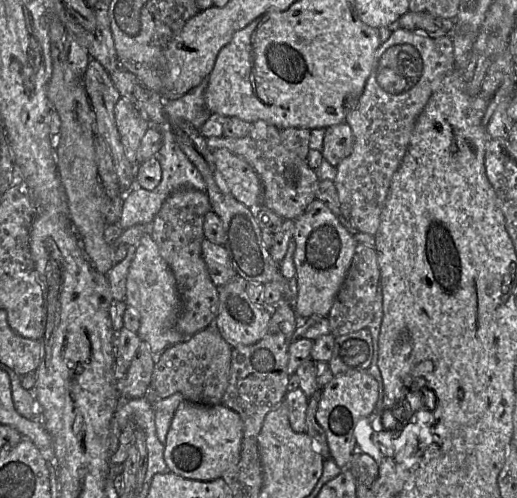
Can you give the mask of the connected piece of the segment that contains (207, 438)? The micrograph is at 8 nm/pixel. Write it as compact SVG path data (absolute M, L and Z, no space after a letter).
M183 400L175 411L164 443L168 469L191 480L222 478L240 460L243 428L239 414L224 404L199 405Z

